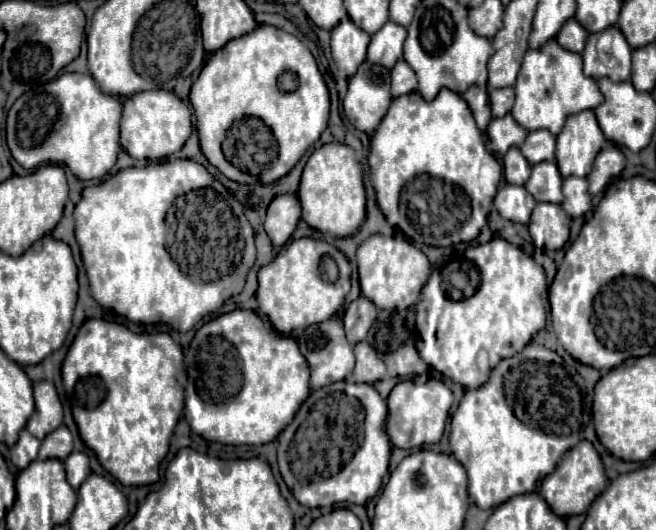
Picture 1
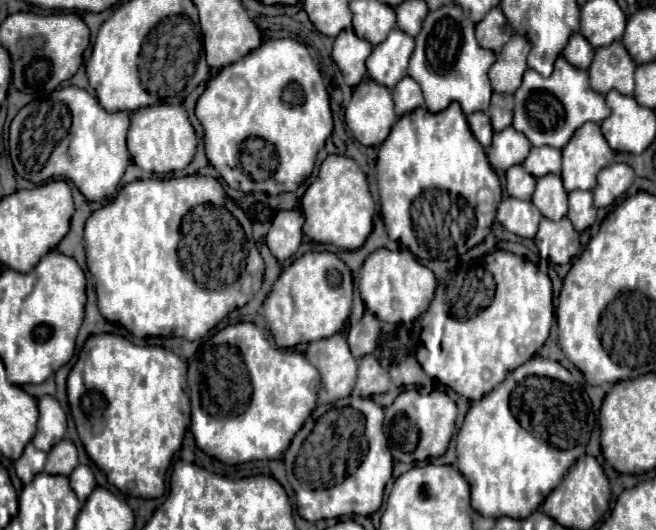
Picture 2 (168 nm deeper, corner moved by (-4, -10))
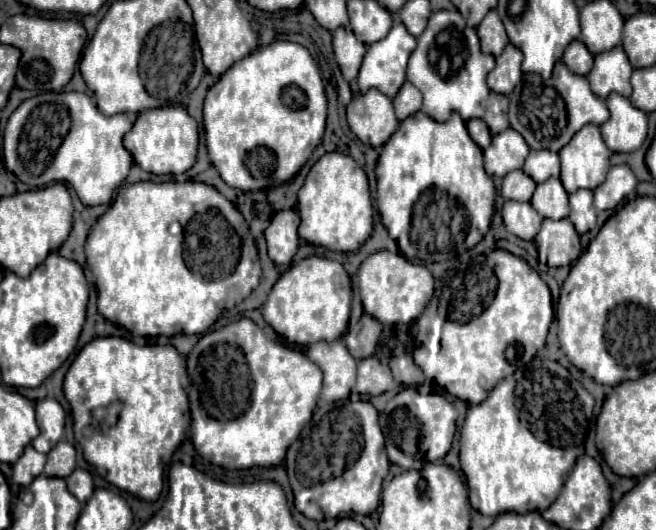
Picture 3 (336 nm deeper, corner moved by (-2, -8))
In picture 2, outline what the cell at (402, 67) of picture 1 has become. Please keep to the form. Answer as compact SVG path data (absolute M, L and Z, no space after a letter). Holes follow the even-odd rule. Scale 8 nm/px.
M404 76L394 88L392 88L392 96L394 96L394 104L396 104L396 112L398 116L412 112L414 108L424 104L424 96L422 90L418 86L418 82L410 76Z

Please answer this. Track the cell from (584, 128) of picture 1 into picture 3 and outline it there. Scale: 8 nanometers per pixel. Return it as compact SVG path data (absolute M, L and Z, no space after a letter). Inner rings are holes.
M594 124L584 126L574 138L558 152L562 160L562 184L572 194L580 188L594 190L604 182L610 168L612 152Z

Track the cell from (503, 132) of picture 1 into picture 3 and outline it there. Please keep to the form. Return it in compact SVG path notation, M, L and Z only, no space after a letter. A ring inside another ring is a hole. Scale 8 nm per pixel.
M508 128L492 138L492 144L484 150L484 168L488 176L504 176L524 166L530 148L516 130Z

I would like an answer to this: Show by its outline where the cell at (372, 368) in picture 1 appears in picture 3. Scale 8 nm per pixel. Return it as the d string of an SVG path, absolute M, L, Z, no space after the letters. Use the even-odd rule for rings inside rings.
M370 356L358 362L358 380L356 380L356 392L368 394L368 396L380 396L386 390L390 390L394 384L392 372L388 366L380 364L378 358Z

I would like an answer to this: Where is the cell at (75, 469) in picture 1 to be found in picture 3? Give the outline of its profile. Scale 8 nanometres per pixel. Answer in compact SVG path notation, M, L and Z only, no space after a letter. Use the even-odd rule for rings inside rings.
M76 468L76 470L66 478L66 484L68 484L68 490L80 500L80 504L84 504L84 502L92 496L94 484L92 484L92 476L90 476L86 470Z

